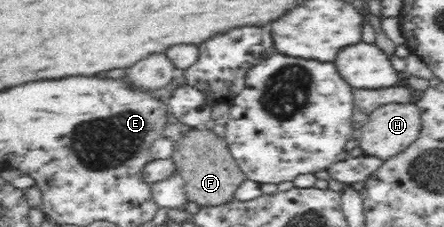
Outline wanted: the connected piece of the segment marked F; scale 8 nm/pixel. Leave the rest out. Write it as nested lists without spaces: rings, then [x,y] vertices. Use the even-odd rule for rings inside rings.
[[[203,127],[195,128],[176,141],[172,158],[175,167],[178,167],[185,178],[184,190],[194,208],[229,203],[240,184],[247,179],[232,156],[228,143],[222,137],[216,136],[212,130]]]

